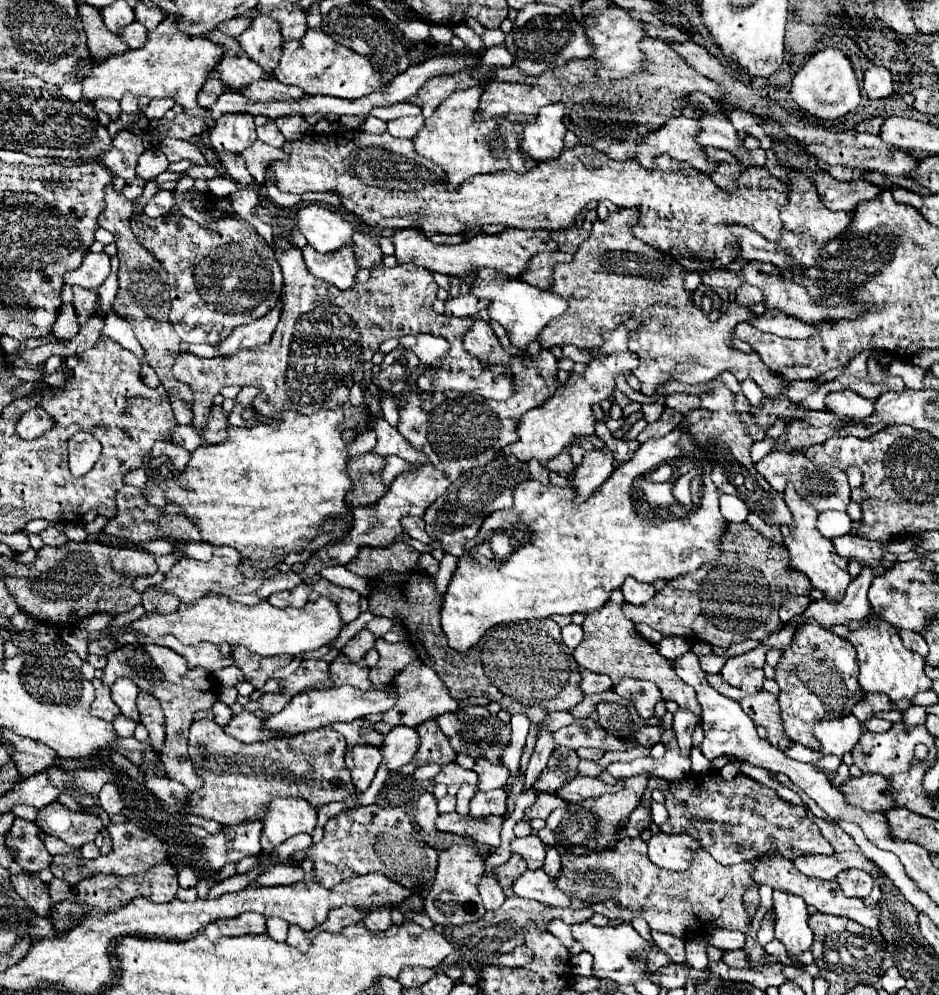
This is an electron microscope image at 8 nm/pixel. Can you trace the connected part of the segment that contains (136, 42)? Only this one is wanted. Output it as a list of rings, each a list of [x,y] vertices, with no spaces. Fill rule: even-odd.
[[[134,22],[132,26],[126,26],[126,28],[122,30],[120,38],[122,38],[124,42],[128,42],[130,48],[140,48],[140,46],[144,46],[144,42],[146,42],[146,38],[148,38],[148,30],[146,30],[146,26],[142,26],[140,22]]]

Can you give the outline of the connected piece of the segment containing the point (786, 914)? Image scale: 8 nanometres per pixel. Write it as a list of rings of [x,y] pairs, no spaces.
[[[774,892],[774,912],[776,912],[776,926],[774,926],[774,932],[776,932],[776,938],[786,946],[786,952],[790,954],[790,958],[792,958],[792,962],[796,962],[796,968],[798,970],[804,970],[804,966],[798,962],[798,960],[794,960],[794,956],[796,954],[802,954],[802,952],[806,952],[806,950],[810,950],[810,946],[812,946],[812,930],[808,928],[808,912],[806,912],[806,902],[800,898],[800,896],[794,896],[794,894],[784,894],[784,892]]]

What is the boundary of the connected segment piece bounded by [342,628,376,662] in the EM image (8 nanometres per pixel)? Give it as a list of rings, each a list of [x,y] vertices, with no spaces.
[[[360,630],[352,640],[348,640],[348,644],[342,648],[342,652],[352,660],[352,662],[360,662],[368,650],[372,650],[376,646],[376,636],[370,630]]]

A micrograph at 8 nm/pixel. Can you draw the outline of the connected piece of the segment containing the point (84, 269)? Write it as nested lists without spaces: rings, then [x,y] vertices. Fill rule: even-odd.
[[[88,252],[82,260],[82,266],[78,270],[72,270],[64,274],[64,282],[70,286],[84,286],[96,290],[110,274],[110,258],[108,254],[94,254]]]

